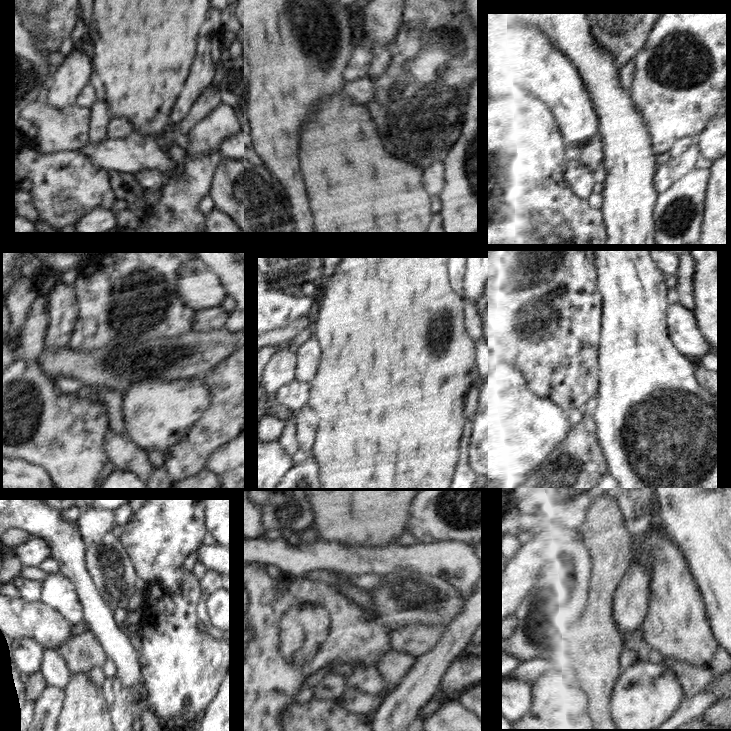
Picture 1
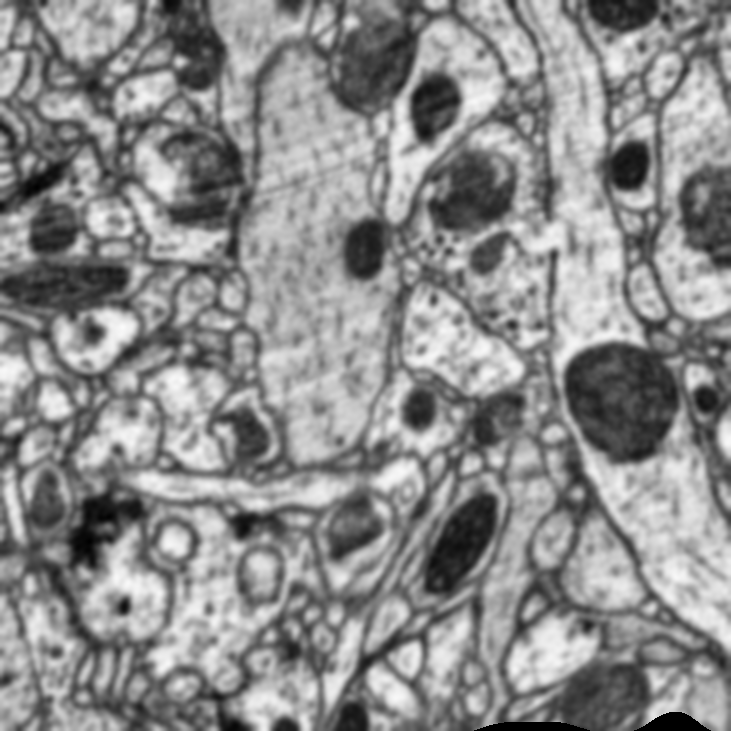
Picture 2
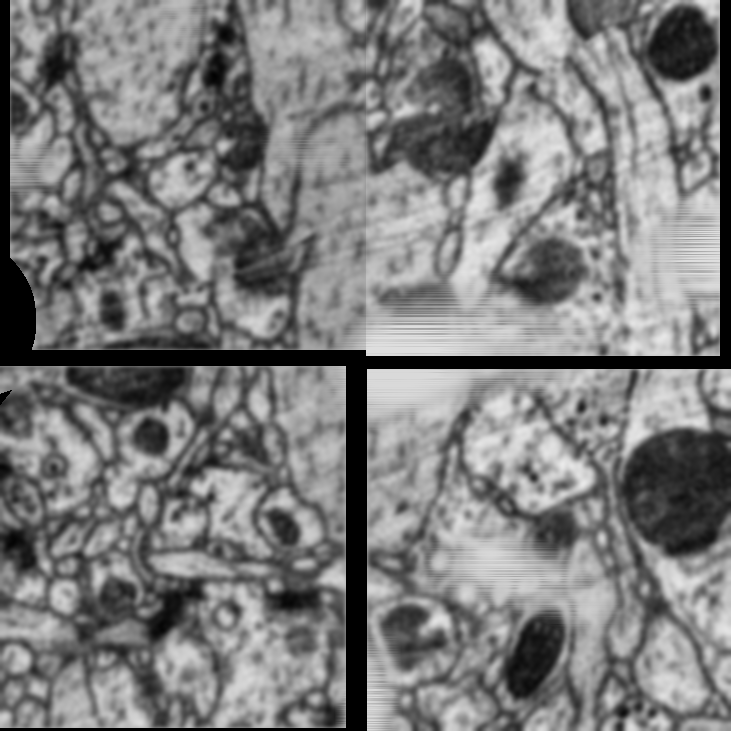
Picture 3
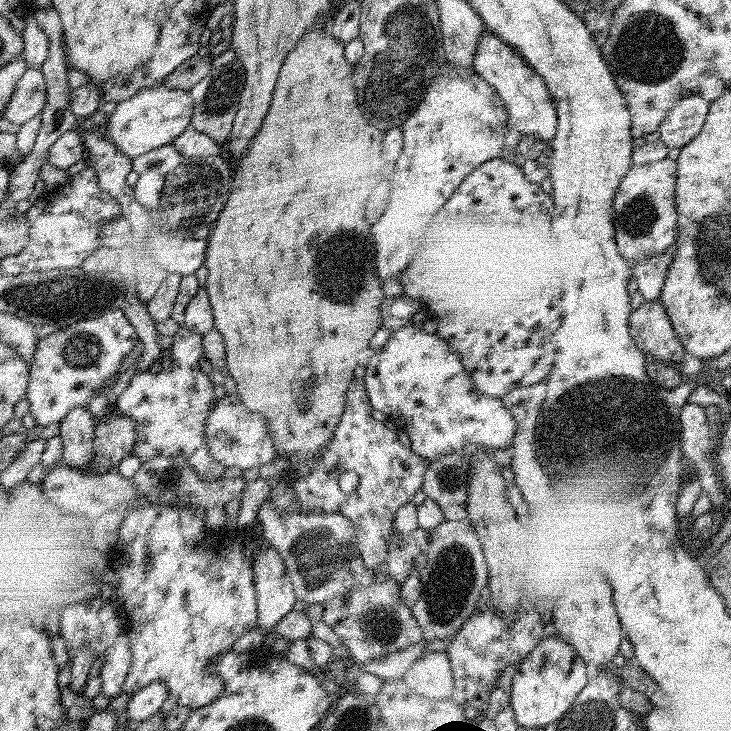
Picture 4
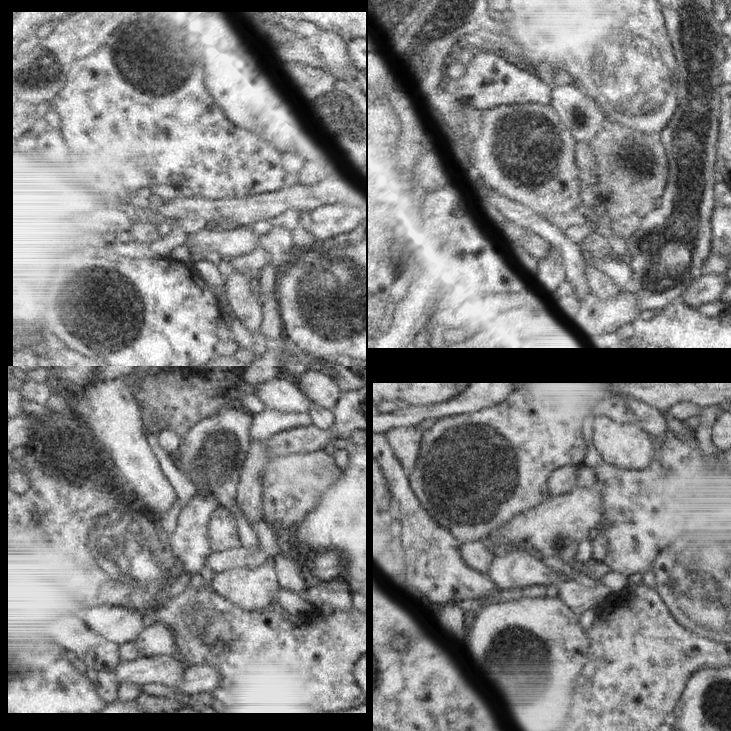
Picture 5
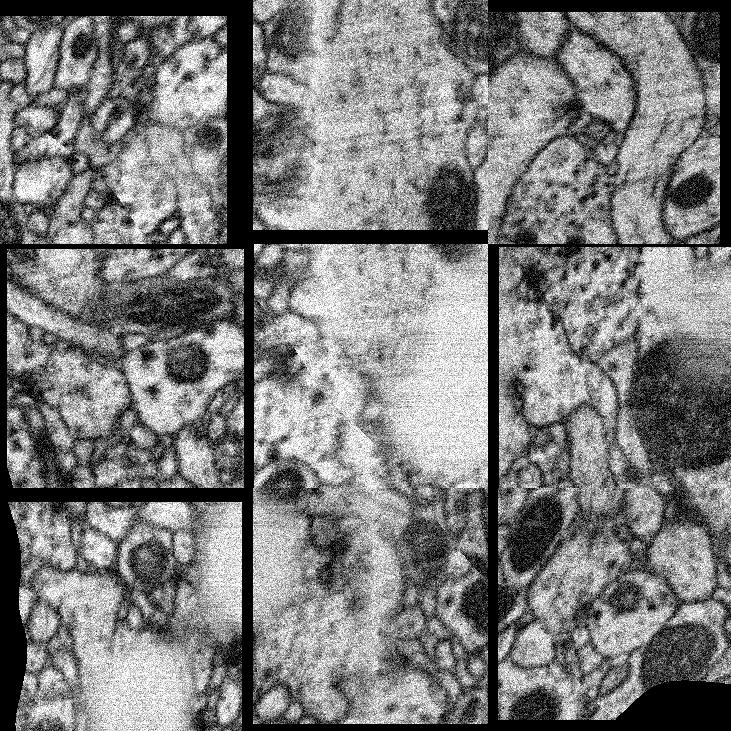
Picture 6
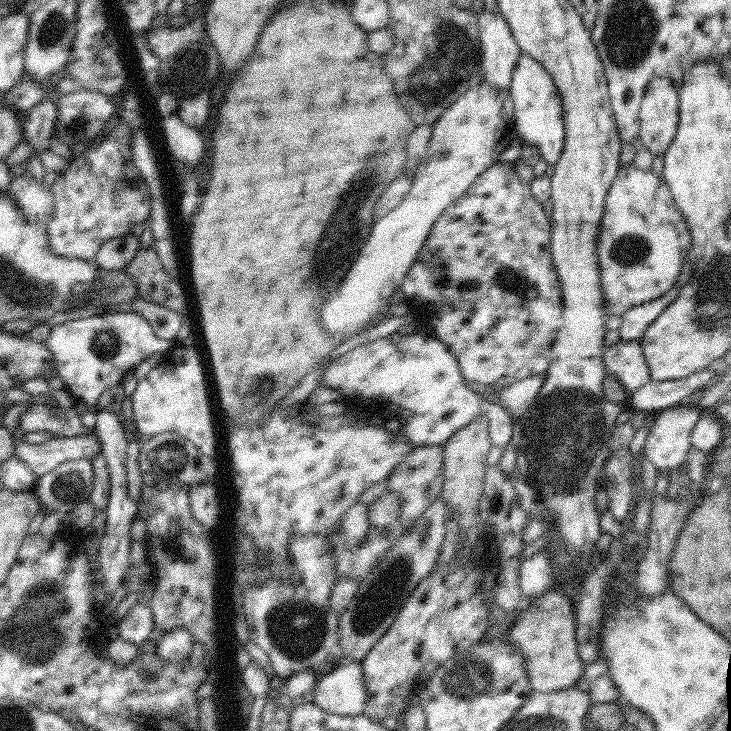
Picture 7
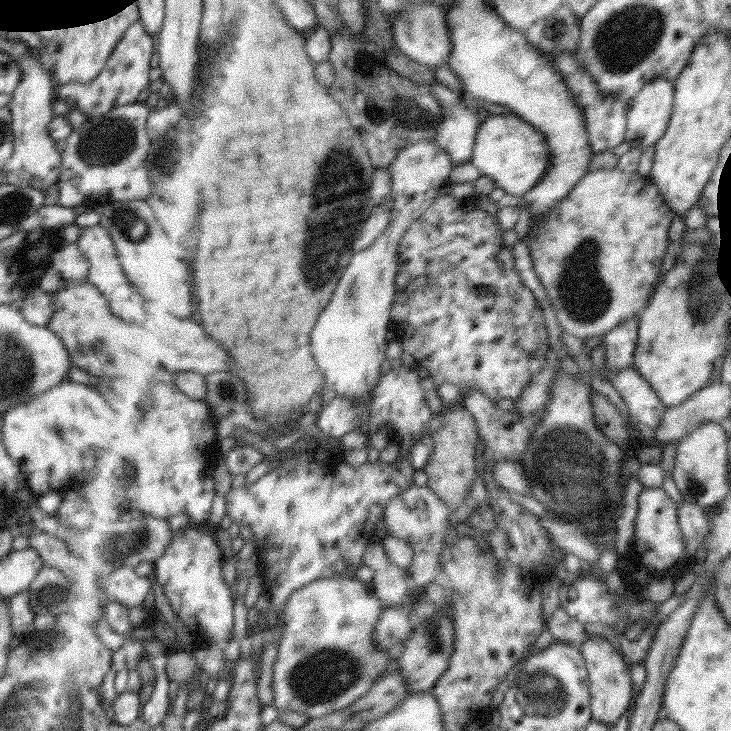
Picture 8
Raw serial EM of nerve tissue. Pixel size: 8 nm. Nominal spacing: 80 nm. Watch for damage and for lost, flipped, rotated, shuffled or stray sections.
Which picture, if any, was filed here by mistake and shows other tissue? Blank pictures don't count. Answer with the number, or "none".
5

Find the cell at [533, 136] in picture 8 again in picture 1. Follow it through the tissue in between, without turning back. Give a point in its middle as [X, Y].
[547, 74]

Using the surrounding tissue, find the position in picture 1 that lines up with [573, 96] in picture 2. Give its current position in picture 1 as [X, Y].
[625, 158]

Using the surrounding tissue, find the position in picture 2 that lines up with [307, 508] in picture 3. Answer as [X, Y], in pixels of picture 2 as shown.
[278, 411]

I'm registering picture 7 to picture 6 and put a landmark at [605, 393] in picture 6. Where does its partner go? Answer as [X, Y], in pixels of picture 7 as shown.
[496, 417]

